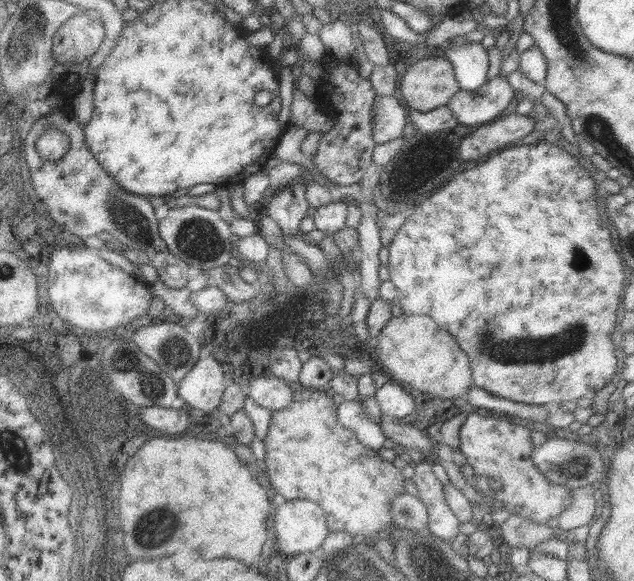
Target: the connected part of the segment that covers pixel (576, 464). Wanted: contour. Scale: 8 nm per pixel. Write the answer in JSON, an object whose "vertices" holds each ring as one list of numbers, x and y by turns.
{"vertices":[[559,437,549,438,541,446,534,446,531,459,535,467,547,477,547,481,563,485,570,490,591,485,596,480,600,481,607,468,607,462,603,460,603,455,597,448,580,441,562,440]]}

